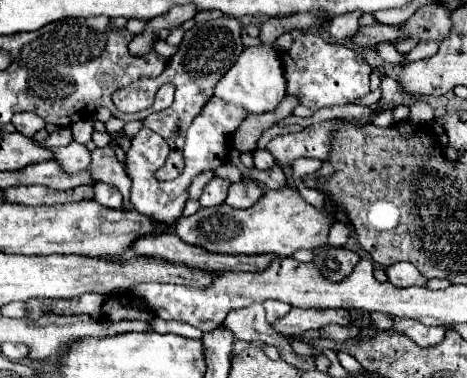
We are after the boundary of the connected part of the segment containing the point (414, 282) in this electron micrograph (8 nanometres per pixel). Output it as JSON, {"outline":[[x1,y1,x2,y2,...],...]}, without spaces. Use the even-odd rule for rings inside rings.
{"outline":[[398,262,390,268,386,268,388,280,398,286,398,288,408,288,408,286,426,286,428,278,424,278,414,264,410,262]]}

